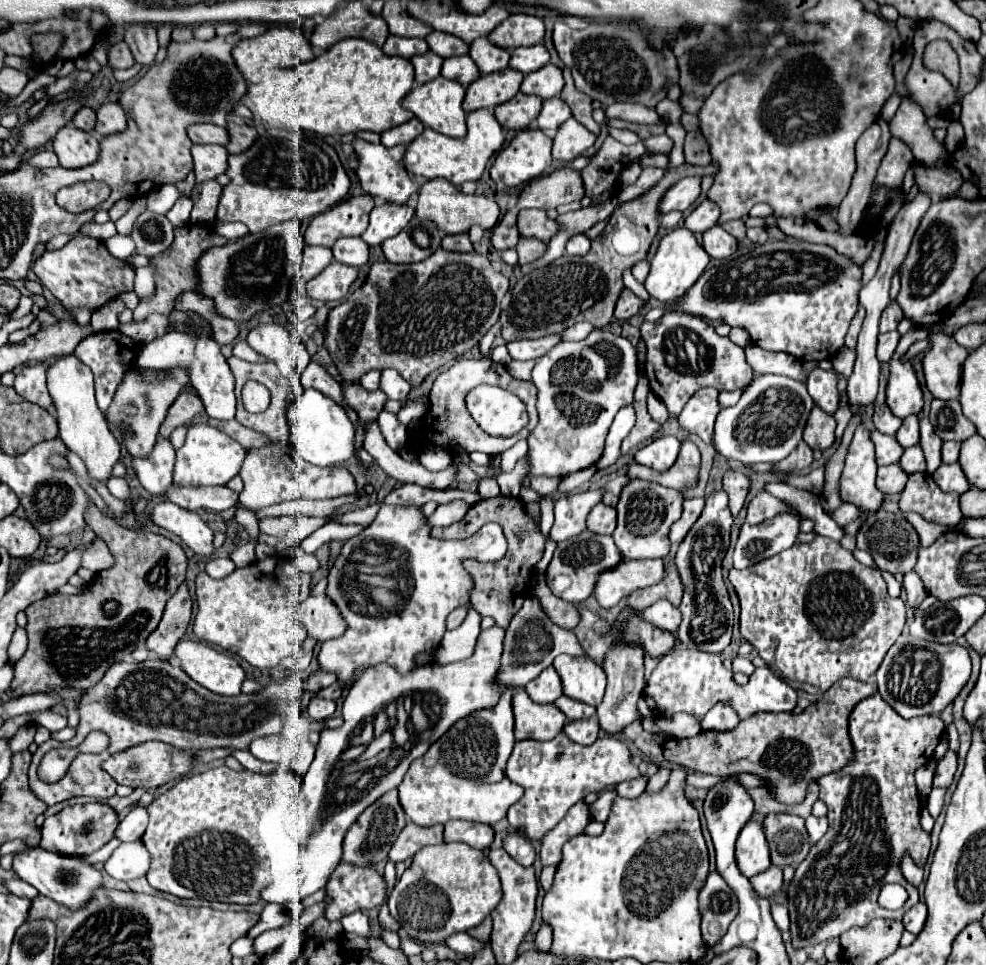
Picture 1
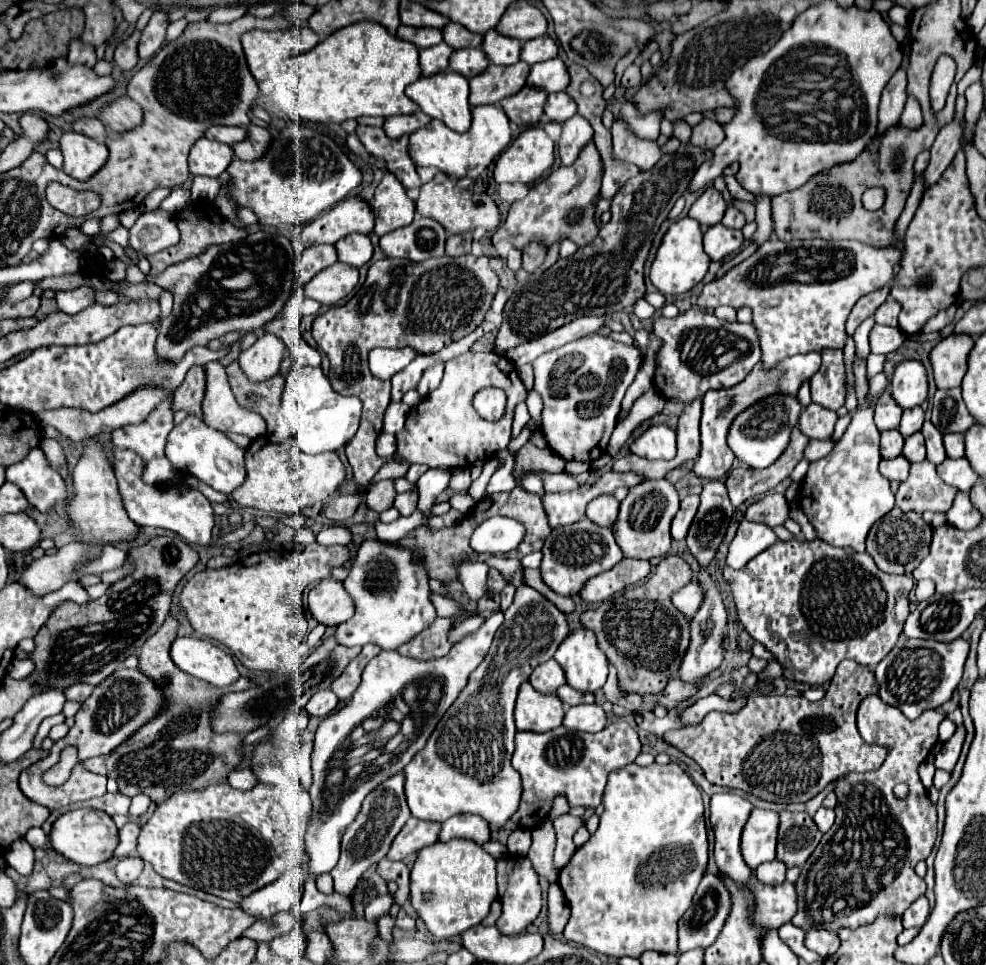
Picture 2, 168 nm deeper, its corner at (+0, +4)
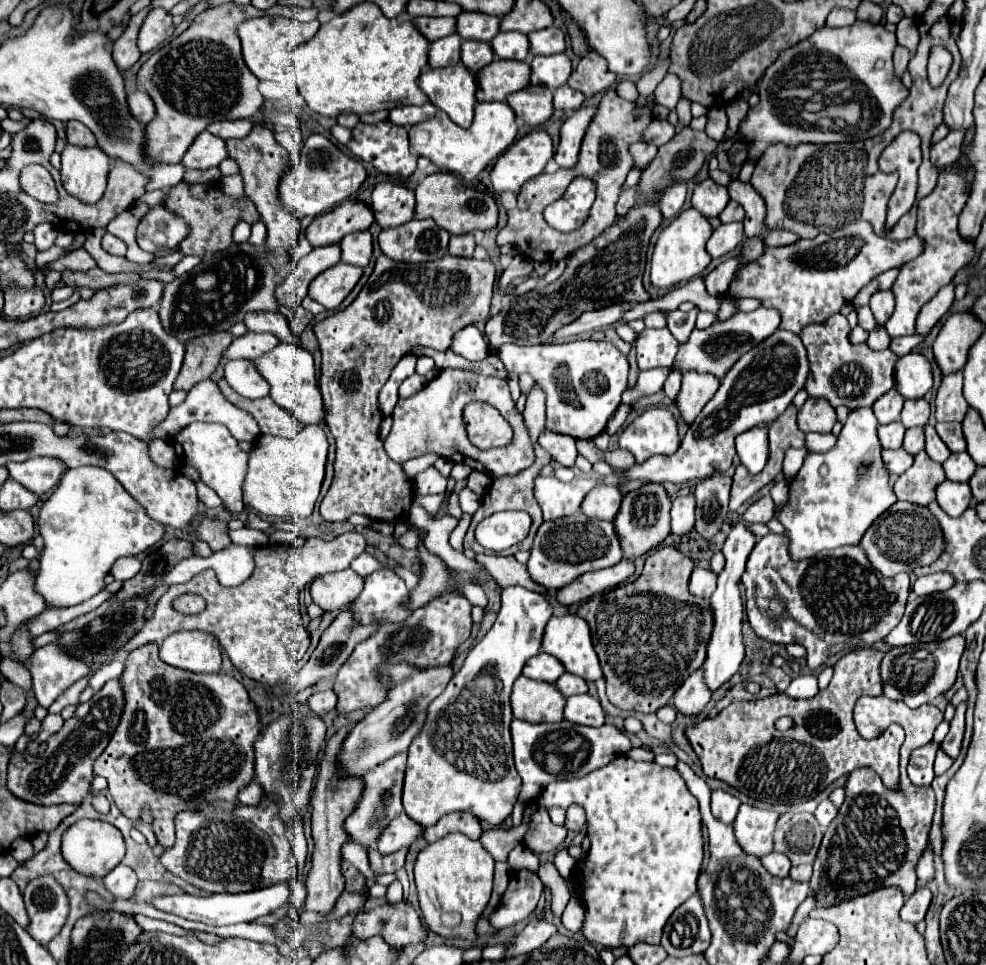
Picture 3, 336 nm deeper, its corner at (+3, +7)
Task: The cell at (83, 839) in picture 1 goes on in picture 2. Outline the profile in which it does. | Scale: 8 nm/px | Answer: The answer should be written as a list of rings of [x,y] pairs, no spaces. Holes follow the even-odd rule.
[[[80,808],[60,816],[50,832],[50,842],[58,854],[66,860],[80,864],[80,866],[98,866],[114,856],[114,848],[118,846],[118,828],[114,820],[100,810]]]

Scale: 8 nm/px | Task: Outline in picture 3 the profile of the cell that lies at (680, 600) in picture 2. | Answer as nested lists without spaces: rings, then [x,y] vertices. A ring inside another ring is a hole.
[[[701,567],[693,569],[691,579],[689,579],[689,593],[691,595],[709,599],[713,595],[715,587],[717,587],[717,575],[713,571],[707,571],[707,569],[701,569]]]

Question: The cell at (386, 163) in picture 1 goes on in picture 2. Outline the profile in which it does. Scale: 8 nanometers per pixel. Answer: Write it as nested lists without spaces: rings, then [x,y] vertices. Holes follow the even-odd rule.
[[[358,126],[358,140],[366,148],[366,152],[386,164],[386,168],[400,180],[404,188],[420,186],[420,178],[416,174],[416,166],[408,156],[408,136],[400,136],[390,140],[384,128],[374,126]]]

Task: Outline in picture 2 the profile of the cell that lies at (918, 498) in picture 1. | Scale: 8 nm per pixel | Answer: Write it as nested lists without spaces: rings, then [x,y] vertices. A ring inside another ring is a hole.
[[[928,460],[912,464],[910,476],[896,492],[896,506],[902,512],[948,512],[958,490],[950,488],[936,474],[936,466]]]

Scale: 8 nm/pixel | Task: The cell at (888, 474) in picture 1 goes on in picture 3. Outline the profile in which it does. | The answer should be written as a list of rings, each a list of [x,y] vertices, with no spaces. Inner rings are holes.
[[[895,449],[895,451],[883,451],[883,463],[891,475],[901,475],[907,471],[913,463],[913,455],[909,455],[905,449]]]

